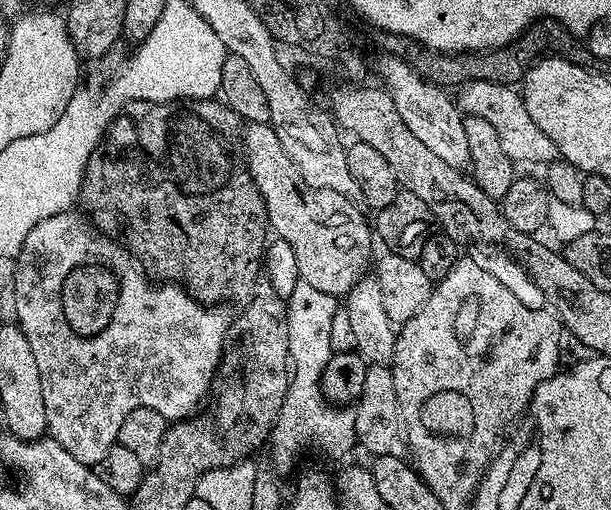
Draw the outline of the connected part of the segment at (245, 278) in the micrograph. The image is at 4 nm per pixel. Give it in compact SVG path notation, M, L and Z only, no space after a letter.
M215 97L193 99L190 100L189 105L184 105L179 101L150 103L149 101L133 100L132 103L127 104L122 113L115 116L111 126L107 128L106 135L100 139L99 146L95 148L95 152L91 154L91 159L87 163L83 174L83 183L79 186L78 202L81 207L83 203L82 210L86 212L99 231L122 244L136 260L144 259L144 261L139 261L144 264L151 263L150 270L153 275L153 270L155 270L154 278L156 280L182 285L196 301L204 305L232 305L231 303L239 305L250 299L251 294L255 292L255 283L261 277L261 268L265 263L265 248L269 242L269 224L265 201L261 197L253 177L247 171L237 127L235 131L236 116L228 111L226 102Z

